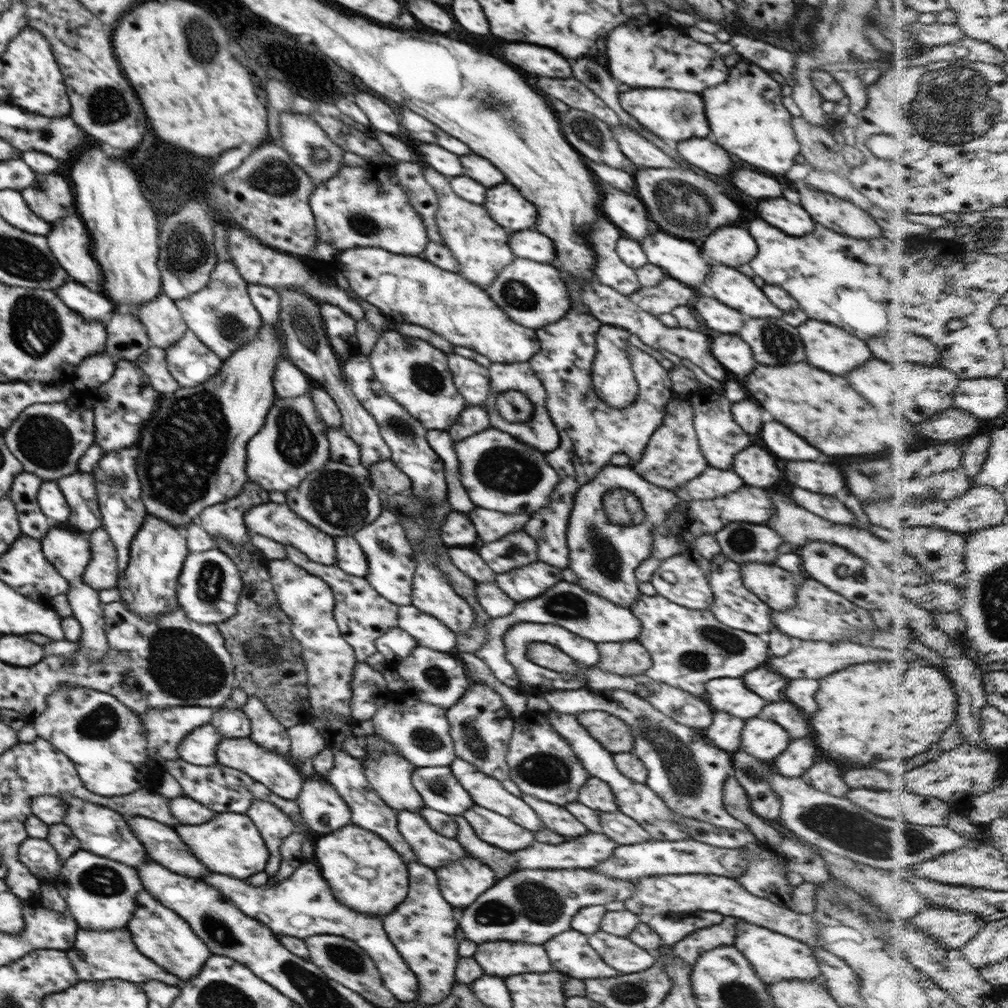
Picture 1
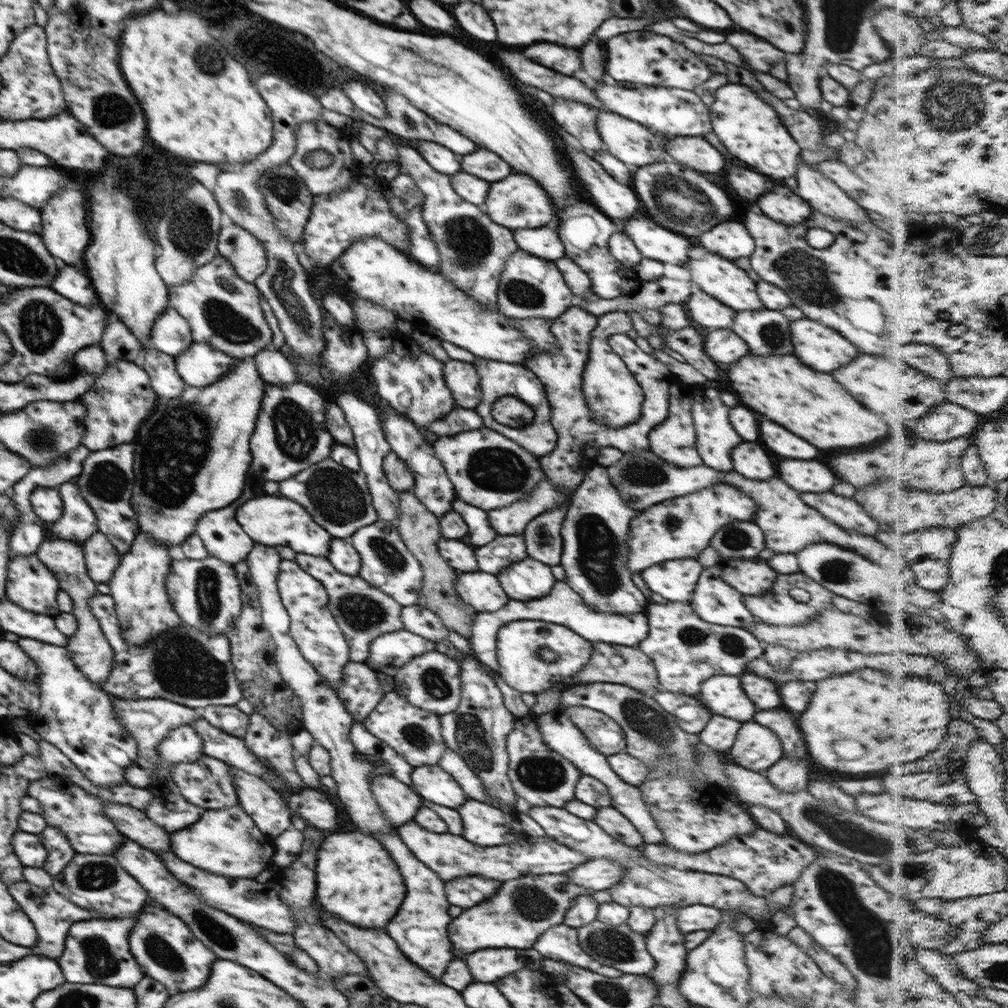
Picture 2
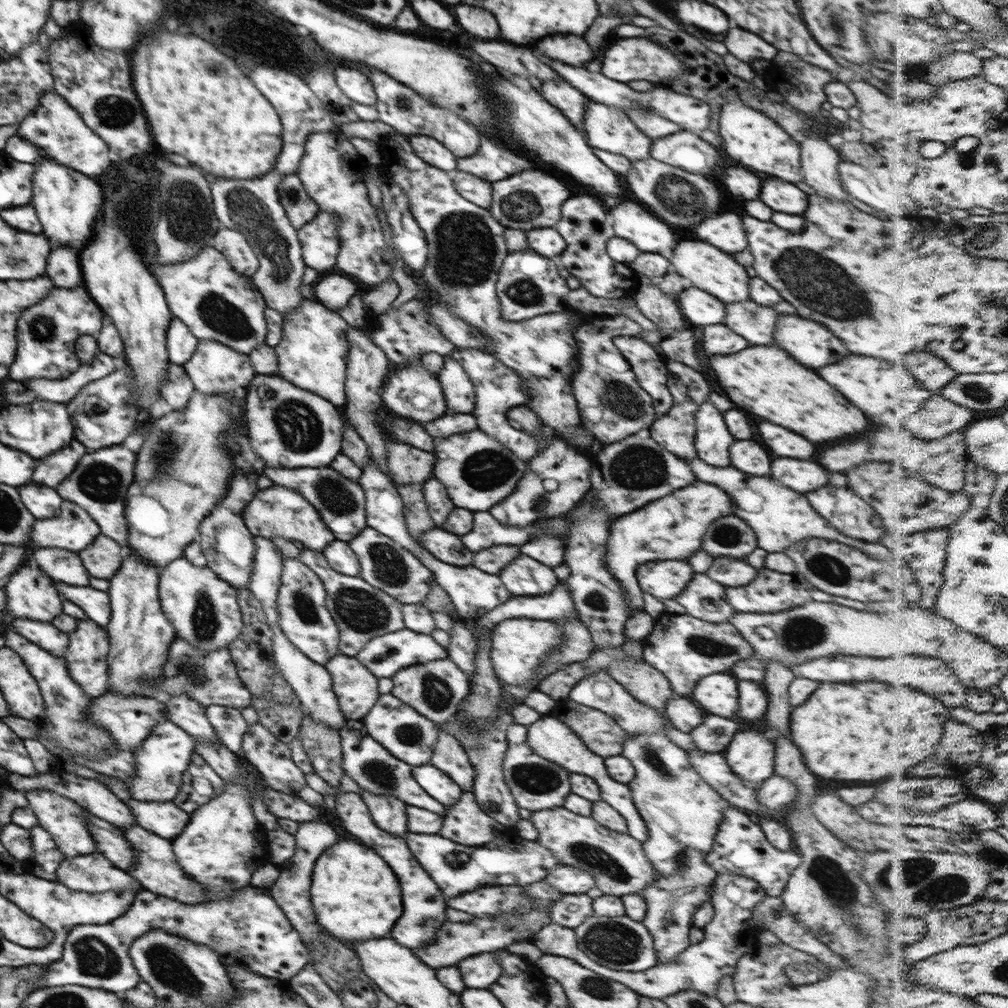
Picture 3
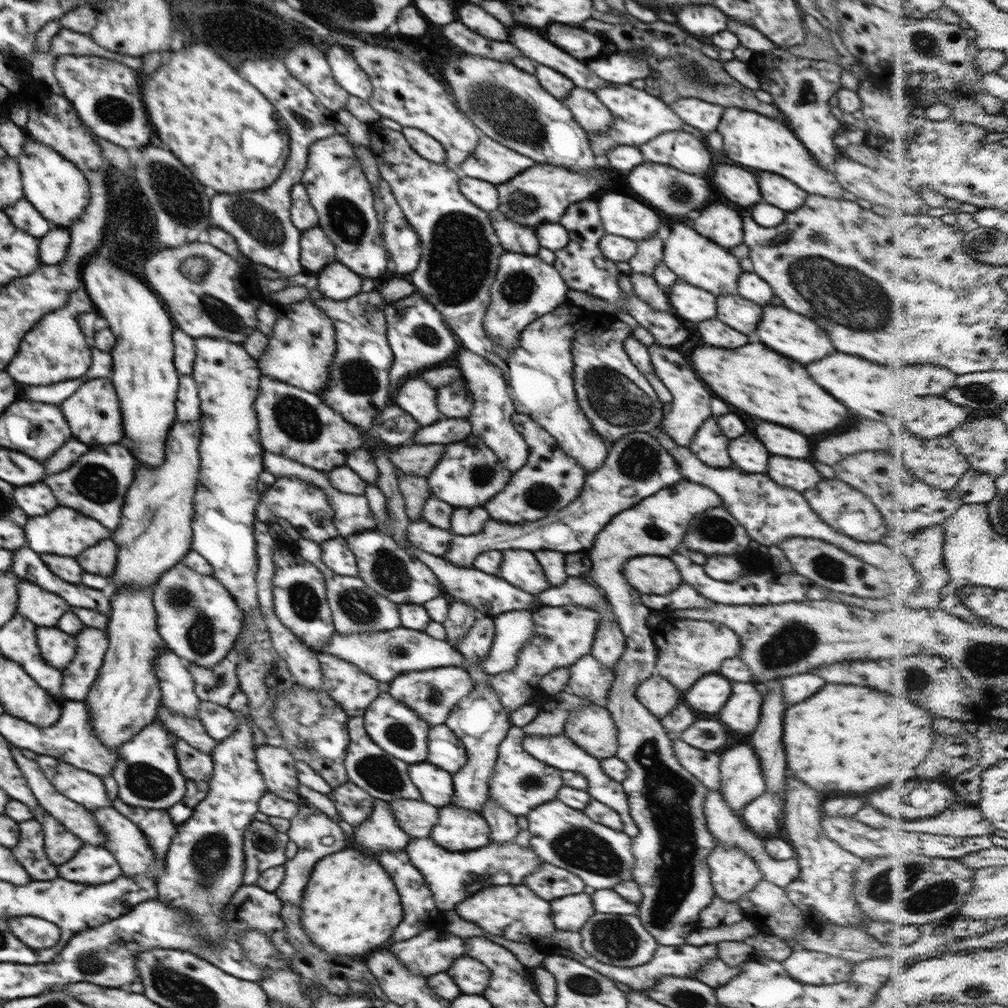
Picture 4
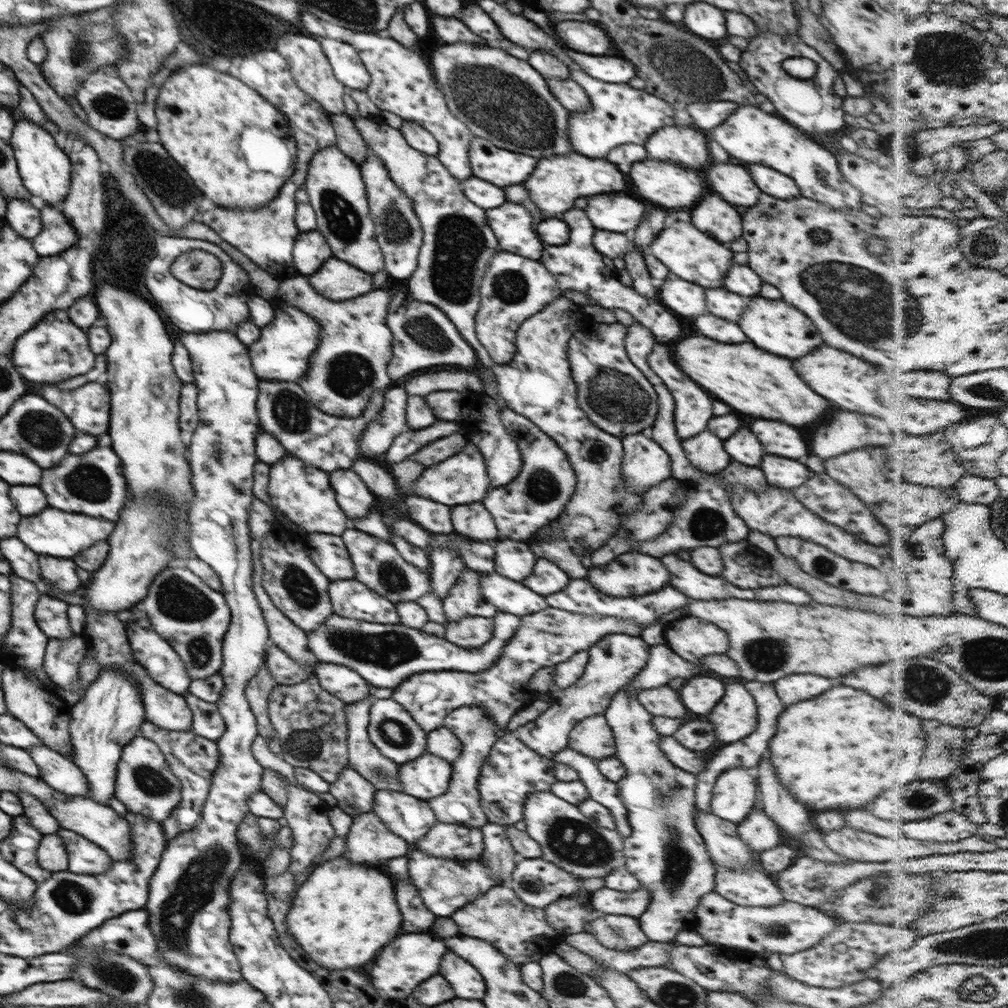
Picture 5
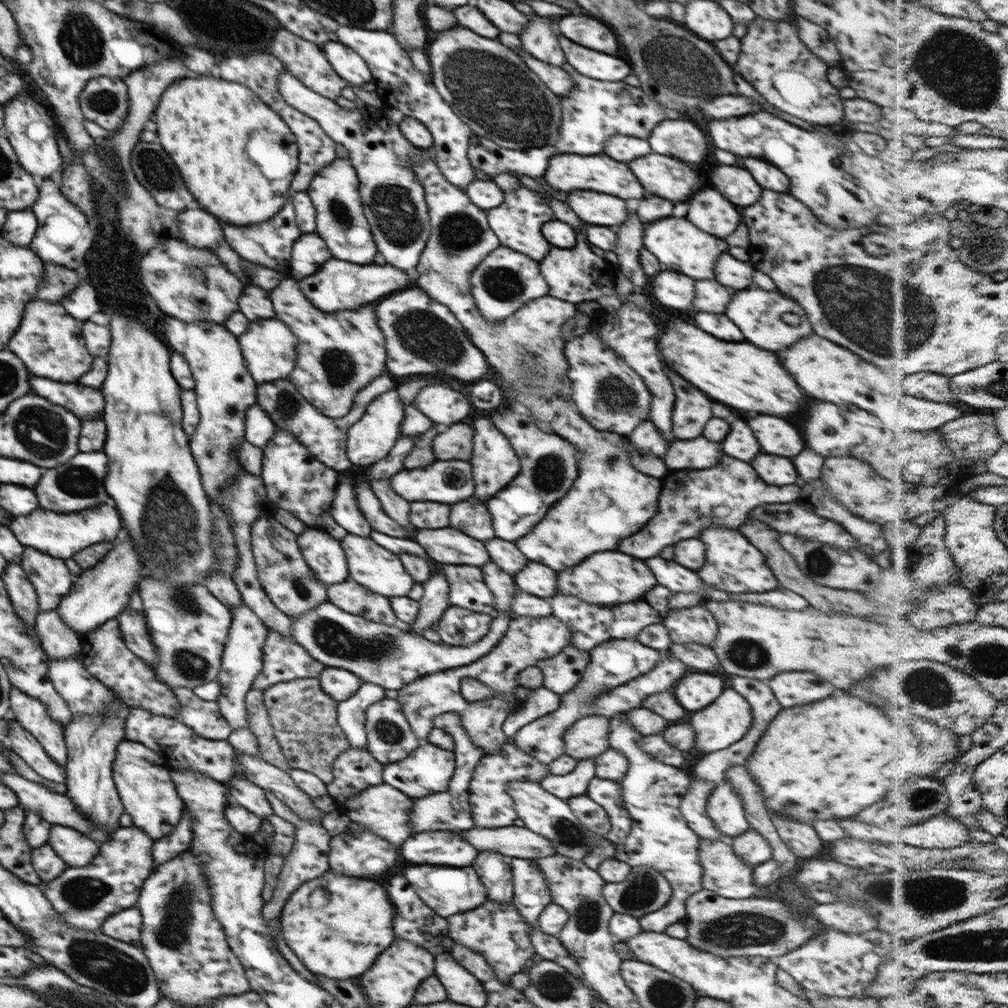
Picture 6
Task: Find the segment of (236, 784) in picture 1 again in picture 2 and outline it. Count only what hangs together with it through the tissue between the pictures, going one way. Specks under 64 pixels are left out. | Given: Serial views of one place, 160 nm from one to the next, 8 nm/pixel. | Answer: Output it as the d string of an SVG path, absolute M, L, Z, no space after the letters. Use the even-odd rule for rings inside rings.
M202 755L196 762L181 762L173 766L171 776L172 784L180 788L184 801L205 810L222 810L230 806L238 806L240 802L234 788L234 783L229 773L229 765L217 758Z

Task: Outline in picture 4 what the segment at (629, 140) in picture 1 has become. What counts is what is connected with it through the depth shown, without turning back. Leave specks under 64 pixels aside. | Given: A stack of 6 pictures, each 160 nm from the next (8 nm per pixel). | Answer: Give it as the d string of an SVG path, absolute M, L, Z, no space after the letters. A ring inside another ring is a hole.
M574 87L563 100L571 110L573 117L585 132L604 136L608 134L613 116L607 106L592 91L582 87Z

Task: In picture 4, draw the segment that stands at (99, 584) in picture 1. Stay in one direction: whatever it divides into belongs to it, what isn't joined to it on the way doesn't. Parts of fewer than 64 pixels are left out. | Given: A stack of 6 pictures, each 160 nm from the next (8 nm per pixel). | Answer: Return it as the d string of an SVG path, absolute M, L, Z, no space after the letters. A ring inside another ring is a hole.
M102 540L80 554L78 564L86 573L109 577L116 568L117 550L112 540Z

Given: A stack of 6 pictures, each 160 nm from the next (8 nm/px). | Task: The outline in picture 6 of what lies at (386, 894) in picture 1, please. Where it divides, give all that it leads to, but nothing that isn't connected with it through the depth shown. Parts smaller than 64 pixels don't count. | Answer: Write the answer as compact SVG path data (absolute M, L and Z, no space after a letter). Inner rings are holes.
M328 870L316 880L304 882L291 894L281 912L280 921L286 944L310 972L322 977L328 976L334 980L346 980L346 978L358 979L360 974L364 974L369 969L368 966L374 964L378 954L394 942L392 914L394 914L392 904L380 884L372 880L336 876ZM318 890L328 890L332 892L332 896L328 898L326 904L320 900L320 906L312 906L316 902L312 898L318 896Z

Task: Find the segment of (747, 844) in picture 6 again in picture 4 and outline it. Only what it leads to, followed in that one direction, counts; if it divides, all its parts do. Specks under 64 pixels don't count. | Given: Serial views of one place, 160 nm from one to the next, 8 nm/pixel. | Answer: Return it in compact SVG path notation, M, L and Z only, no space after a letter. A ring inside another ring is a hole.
M765 791L764 794L746 805L740 812L740 816L752 833L766 839L777 835L778 820L776 817L783 812L784 807L784 796Z

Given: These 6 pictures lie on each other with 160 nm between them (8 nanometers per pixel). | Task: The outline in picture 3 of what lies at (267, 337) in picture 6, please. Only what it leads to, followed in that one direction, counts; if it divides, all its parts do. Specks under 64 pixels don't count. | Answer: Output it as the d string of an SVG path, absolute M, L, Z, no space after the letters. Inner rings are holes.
M305 299L291 313L283 316L280 344L273 347L278 358L278 375L292 385L308 390L342 409L346 402L346 362L350 345L346 336L350 326L336 311L315 299Z

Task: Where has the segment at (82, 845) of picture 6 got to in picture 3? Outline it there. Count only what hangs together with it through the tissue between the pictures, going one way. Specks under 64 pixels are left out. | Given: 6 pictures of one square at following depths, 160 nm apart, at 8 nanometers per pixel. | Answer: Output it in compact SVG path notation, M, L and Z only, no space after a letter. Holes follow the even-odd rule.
M102 854L66 857L56 871L57 882L69 889L82 892L108 892L108 890L143 890L128 872L116 868Z

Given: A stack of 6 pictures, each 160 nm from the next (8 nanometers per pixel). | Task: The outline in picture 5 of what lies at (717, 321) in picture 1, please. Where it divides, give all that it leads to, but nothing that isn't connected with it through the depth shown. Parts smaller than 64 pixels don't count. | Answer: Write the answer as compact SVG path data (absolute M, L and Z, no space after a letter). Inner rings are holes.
M670 276L658 284L660 302L682 316L700 316L706 312L705 288L680 277Z

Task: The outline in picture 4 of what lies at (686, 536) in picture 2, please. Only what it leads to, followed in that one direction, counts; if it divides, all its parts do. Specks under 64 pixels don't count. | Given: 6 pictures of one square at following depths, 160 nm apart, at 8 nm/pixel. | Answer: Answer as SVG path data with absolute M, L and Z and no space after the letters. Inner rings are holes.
M686 480L677 482L674 486L664 487L656 494L643 498L633 507L615 514L604 526L604 530L596 534L592 548L586 552L589 560L592 558L590 562L594 564L589 575L595 584L604 590L609 604L612 604L613 613L626 641L624 654L615 666L615 679L608 690L605 707L610 711L617 728L619 743L615 755L621 758L629 768L629 775L621 782L621 785L628 799L630 815L639 829L638 836L632 840L631 847L635 858L632 875L643 894L637 915L659 946L686 946L685 938L700 927L700 911L704 910L715 897L707 856L716 846L716 840L709 832L706 815L704 815L707 788L678 762L673 749L674 740L669 737L659 718L652 714L639 701L639 698L636 698L636 689L644 680L656 673L655 662L658 656L651 629L646 624L652 610L640 604L640 594L636 594L636 590L632 590L628 582L624 580L622 564L634 556L670 556L672 553L682 552L680 544L692 518L703 513L704 510L722 506L722 504L720 495L706 486Z

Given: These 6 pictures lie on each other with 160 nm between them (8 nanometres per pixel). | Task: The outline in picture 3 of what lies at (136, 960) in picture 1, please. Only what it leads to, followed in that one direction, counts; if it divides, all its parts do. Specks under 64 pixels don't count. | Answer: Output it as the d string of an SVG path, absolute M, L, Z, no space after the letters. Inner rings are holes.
M246 886L230 898L212 901L210 904L195 905L170 900L168 897L143 889L137 893L135 901L128 908L128 912L124 916L116 918L112 924L104 924L104 926L76 925L66 937L66 952L64 952L62 960L52 962L48 966L48 972L38 982L32 982L32 986L34 988L40 986L40 990L42 990L42 988L52 988L52 986L78 984L78 986L88 986L88 988L102 988L102 990L108 992L130 990L140 982L140 976L136 974L136 970L132 966L132 960L128 956L128 948L134 940L140 939L142 934L160 928L160 926L162 926L162 930L166 930L174 936L182 936L182 938L196 944L210 947L210 949L220 954L220 962L225 968L226 966L237 966L248 972L285 982L298 974L310 959L309 950L302 942L299 932L291 925L288 917L267 888Z

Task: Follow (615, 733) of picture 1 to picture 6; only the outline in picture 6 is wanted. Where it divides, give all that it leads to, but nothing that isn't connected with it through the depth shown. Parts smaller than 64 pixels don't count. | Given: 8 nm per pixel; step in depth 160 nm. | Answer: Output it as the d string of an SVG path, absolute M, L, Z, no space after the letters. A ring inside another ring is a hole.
M592 714L579 718L563 734L565 753L575 759L597 757L609 746L609 719Z

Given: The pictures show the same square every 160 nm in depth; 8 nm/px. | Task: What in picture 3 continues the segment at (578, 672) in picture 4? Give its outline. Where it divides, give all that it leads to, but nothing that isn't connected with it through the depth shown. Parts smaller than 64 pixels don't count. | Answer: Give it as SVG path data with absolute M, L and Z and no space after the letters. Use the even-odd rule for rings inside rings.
M606 669L579 680L578 684L572 687L568 700L609 714L627 732L628 736L642 733L663 733L666 718L663 718L657 710L636 700L624 686L607 673Z

